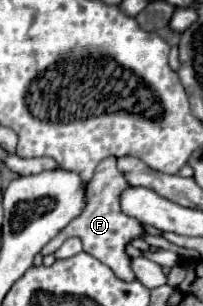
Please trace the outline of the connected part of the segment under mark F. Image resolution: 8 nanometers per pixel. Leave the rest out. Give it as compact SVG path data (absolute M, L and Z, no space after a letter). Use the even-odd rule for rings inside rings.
M109 156L105 158L91 182L87 184L85 188L85 208L83 212L73 218L43 250L41 254L47 256L47 254L53 254L55 250L59 250L59 246L71 238L71 236L77 236L81 242L83 242L83 250L87 254L93 254L97 260L101 260L105 266L109 266L113 270L113 274L117 274L117 278L125 280L125 282L133 282L135 280L135 274L129 266L129 256L125 254L125 244L129 244L133 238L139 238L143 234L143 228L141 228L141 222L137 222L135 218L129 218L127 214L121 212L119 208L119 194L121 190L125 190L125 186L129 186L125 182L125 176L117 170L117 158L115 156Z

